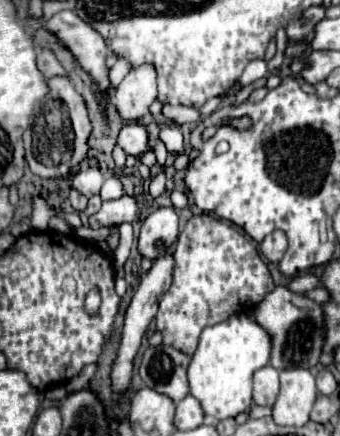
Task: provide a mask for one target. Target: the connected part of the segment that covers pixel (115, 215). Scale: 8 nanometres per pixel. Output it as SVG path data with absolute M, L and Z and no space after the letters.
M122 196L112 202L102 202L102 208L90 216L90 228L98 230L102 226L110 224L122 224L132 222L138 218L138 204L130 196Z

